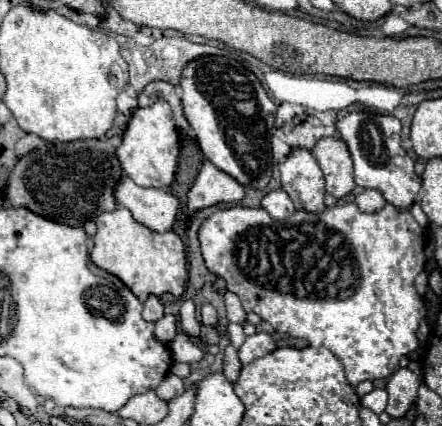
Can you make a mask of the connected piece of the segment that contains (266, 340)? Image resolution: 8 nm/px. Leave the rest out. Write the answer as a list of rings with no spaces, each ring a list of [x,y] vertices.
[[[256,332],[246,338],[242,348],[238,350],[238,356],[240,356],[242,364],[248,364],[248,362],[272,352],[274,348],[276,348],[276,344],[268,332]]]

